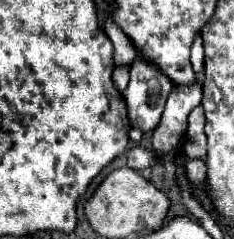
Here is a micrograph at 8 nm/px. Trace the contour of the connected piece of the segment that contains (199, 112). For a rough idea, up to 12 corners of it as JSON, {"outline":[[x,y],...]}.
{"outline":[[203,106],[189,114],[185,144],[187,158],[205,158],[207,140]]}

